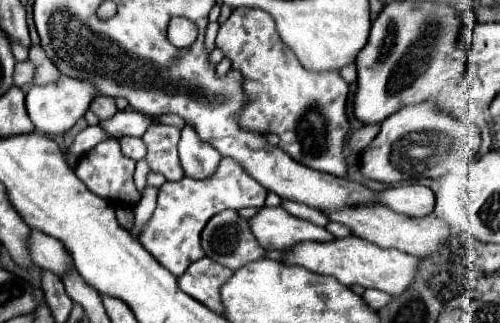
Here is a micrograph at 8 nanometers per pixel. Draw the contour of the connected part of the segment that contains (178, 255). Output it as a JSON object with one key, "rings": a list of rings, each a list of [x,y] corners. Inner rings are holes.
{"rings":[[[223,157],[217,171],[207,179],[183,177],[177,183],[167,181],[159,189],[157,209],[149,223],[141,231],[141,245],[175,277],[183,275],[187,267],[203,257],[199,235],[205,223],[225,209],[243,209],[243,207],[263,207],[267,189],[253,179],[237,161]]]}

